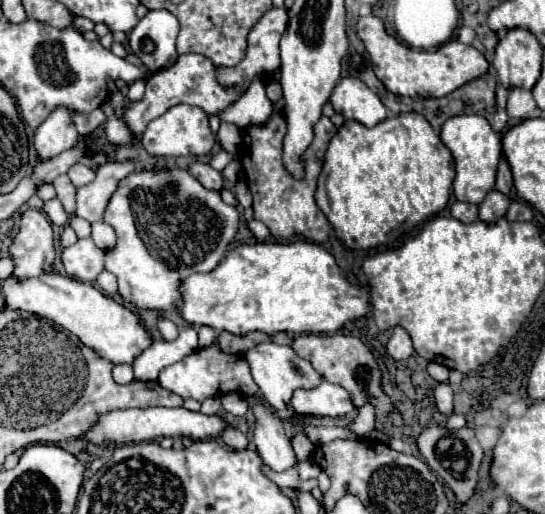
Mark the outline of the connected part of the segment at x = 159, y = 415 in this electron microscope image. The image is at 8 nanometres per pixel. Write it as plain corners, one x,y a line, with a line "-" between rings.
151,406
151,408
127,408
127,410
113,410
97,418
97,422
79,436
81,442
91,442
95,446
107,446
107,444
129,444
129,442
143,442
143,440
157,440
157,438
189,438
193,442
197,440
209,440
223,434
227,428
225,418
213,414
201,414
191,412
187,408
165,408
165,406

